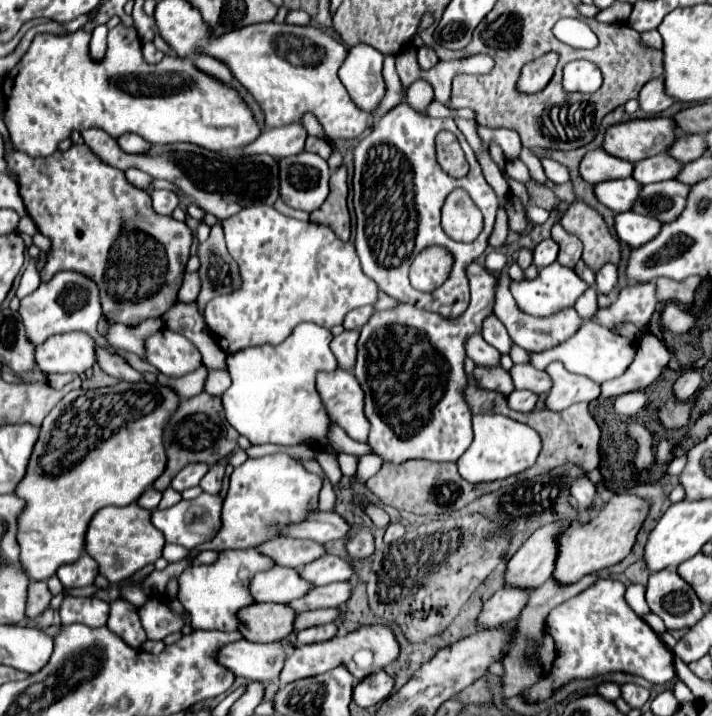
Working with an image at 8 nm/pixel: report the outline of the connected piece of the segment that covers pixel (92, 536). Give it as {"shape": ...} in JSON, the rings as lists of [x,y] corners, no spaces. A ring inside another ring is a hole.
{"shape":[[[130,503],[126,507],[104,507],[90,519],[84,537],[84,551],[98,563],[100,575],[104,575],[108,583],[120,583],[144,565],[154,563],[162,555],[164,543],[164,535],[150,521],[150,511]]]}

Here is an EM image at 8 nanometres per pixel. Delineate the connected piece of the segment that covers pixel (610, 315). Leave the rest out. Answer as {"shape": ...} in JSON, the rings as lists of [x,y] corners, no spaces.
{"shape":[[[654,283],[624,287],[608,307],[598,307],[590,321],[610,329],[612,333],[618,333],[618,327],[624,323],[632,323],[642,331],[656,307],[654,291]]]}

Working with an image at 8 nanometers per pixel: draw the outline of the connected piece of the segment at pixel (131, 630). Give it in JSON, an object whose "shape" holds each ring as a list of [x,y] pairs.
{"shape":[[[126,599],[110,601],[110,619],[106,625],[116,635],[120,635],[124,641],[128,641],[128,645],[132,645],[134,649],[138,649],[142,641],[146,641],[146,633],[140,625],[138,611]]]}

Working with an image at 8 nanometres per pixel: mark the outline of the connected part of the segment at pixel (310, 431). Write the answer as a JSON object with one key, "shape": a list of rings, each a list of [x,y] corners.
{"shape":[[[300,323],[286,341],[276,347],[252,347],[228,355],[232,385],[222,395],[226,421],[252,445],[318,445],[334,453],[326,443],[328,415],[314,387],[320,369],[336,369],[336,357],[330,351],[332,333],[320,325]]]}

